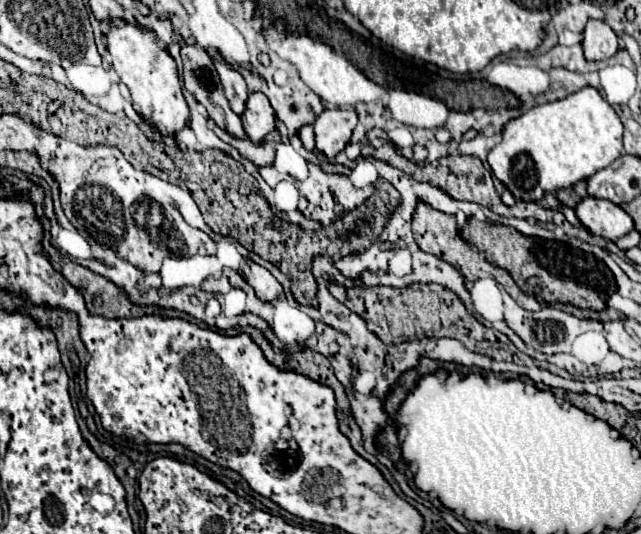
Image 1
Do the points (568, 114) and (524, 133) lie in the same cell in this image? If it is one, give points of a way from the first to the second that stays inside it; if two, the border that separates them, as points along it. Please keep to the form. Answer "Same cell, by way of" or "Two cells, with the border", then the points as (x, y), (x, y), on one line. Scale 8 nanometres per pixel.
Same cell, by way of (543, 118)

